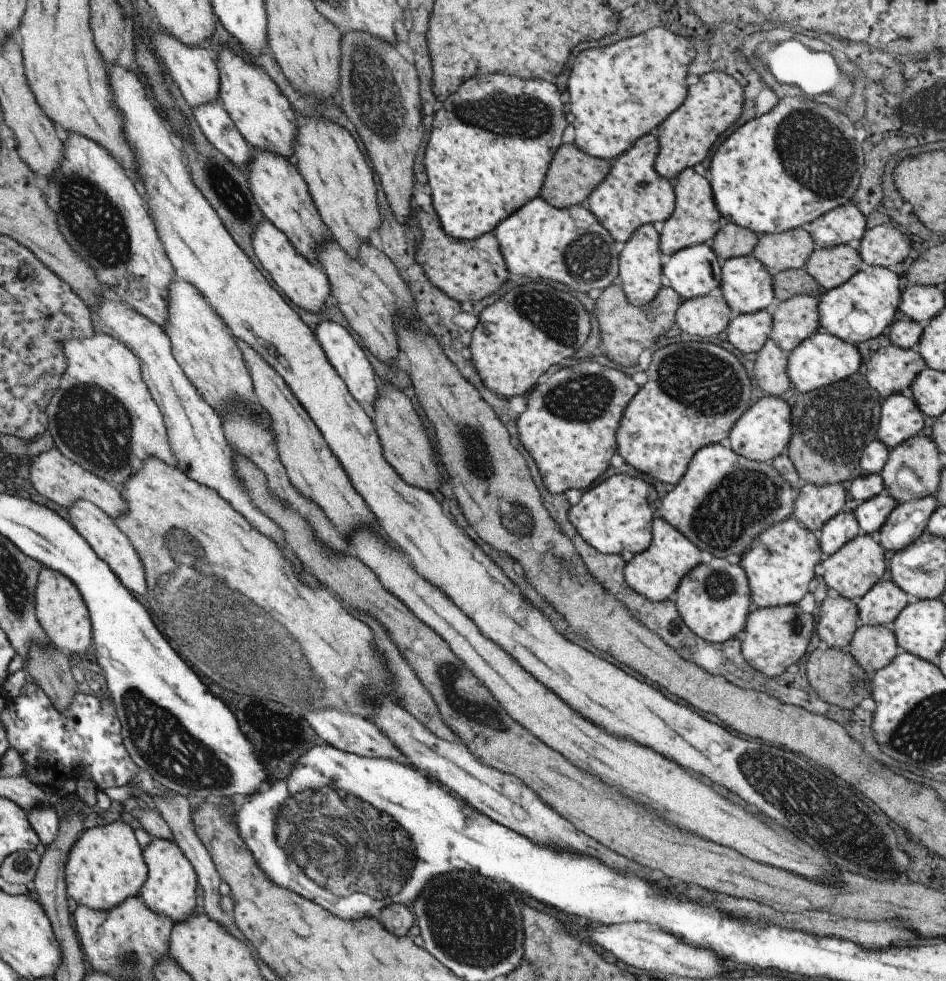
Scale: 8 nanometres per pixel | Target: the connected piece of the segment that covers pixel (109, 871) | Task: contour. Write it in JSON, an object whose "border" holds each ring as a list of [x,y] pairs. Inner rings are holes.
{"border":[[[121,821],[110,822],[105,826],[86,828],[83,834],[70,848],[65,866],[65,881],[67,895],[78,905],[88,906],[92,910],[112,910],[126,898],[137,896],[148,876],[148,867],[142,858],[142,848],[136,840],[134,831],[128,823]]]}

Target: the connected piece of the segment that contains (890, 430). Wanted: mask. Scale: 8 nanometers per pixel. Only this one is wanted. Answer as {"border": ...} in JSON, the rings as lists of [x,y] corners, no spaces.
{"border":[[[902,394],[887,396],[882,403],[877,440],[886,444],[888,451],[906,442],[908,438],[921,435],[924,414],[914,398]]]}

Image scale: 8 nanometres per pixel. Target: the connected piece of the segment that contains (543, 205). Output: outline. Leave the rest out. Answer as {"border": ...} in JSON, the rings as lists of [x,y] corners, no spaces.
{"border":[[[538,196],[500,222],[493,234],[500,246],[508,272],[516,276],[533,278],[534,281],[538,278],[552,280],[566,284],[572,290],[588,293],[594,288],[608,288],[619,275],[620,251],[625,243],[616,242],[608,230],[596,220],[596,216],[590,212],[586,204],[556,208],[548,204],[542,196]]]}

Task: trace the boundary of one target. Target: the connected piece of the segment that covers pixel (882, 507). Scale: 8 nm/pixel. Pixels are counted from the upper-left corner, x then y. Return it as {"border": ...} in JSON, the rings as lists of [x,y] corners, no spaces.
{"border":[[[884,492],[860,504],[854,511],[854,516],[863,533],[877,535],[896,506],[898,502],[888,492]]]}

